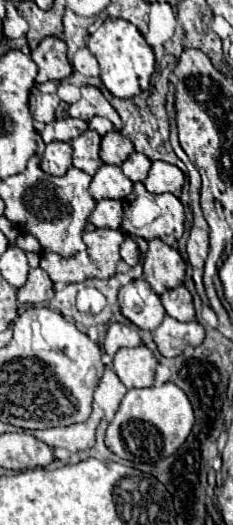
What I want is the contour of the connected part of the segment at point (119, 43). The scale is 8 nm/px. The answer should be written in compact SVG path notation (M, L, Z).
M105 19L89 37L89 51L97 57L101 67L101 81L115 97L135 97L147 89L149 79L155 71L155 57L151 47L145 43L139 29L125 19Z

